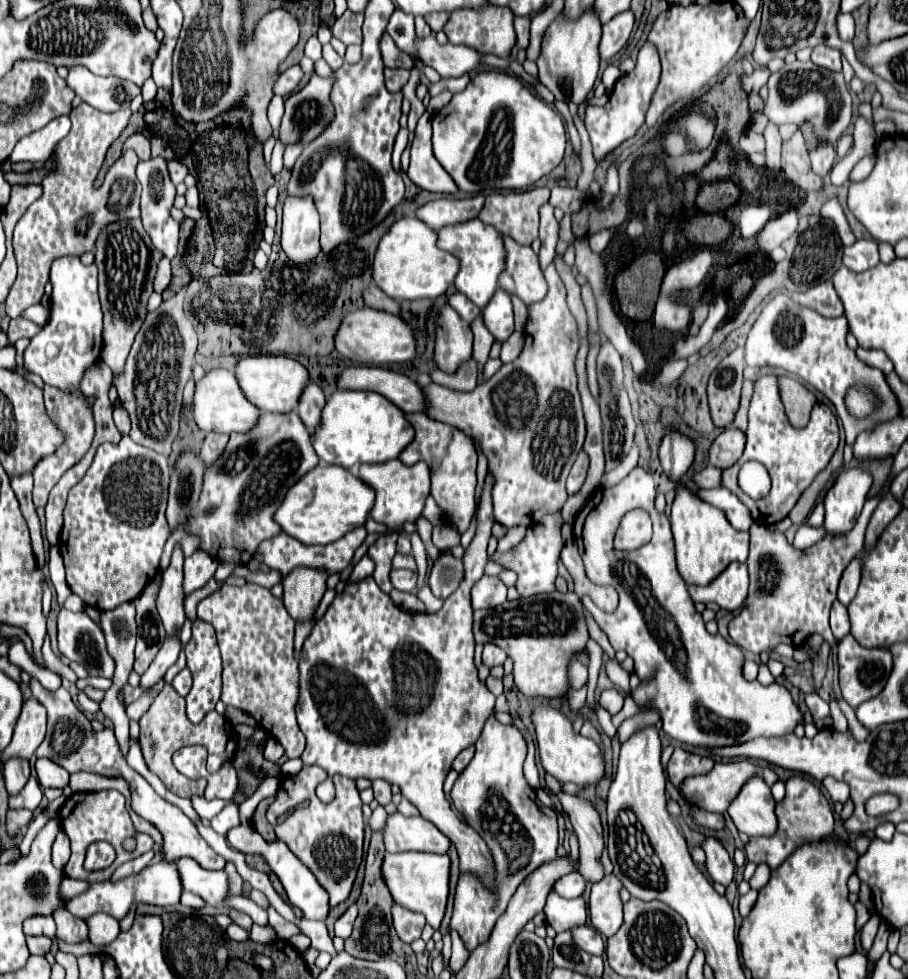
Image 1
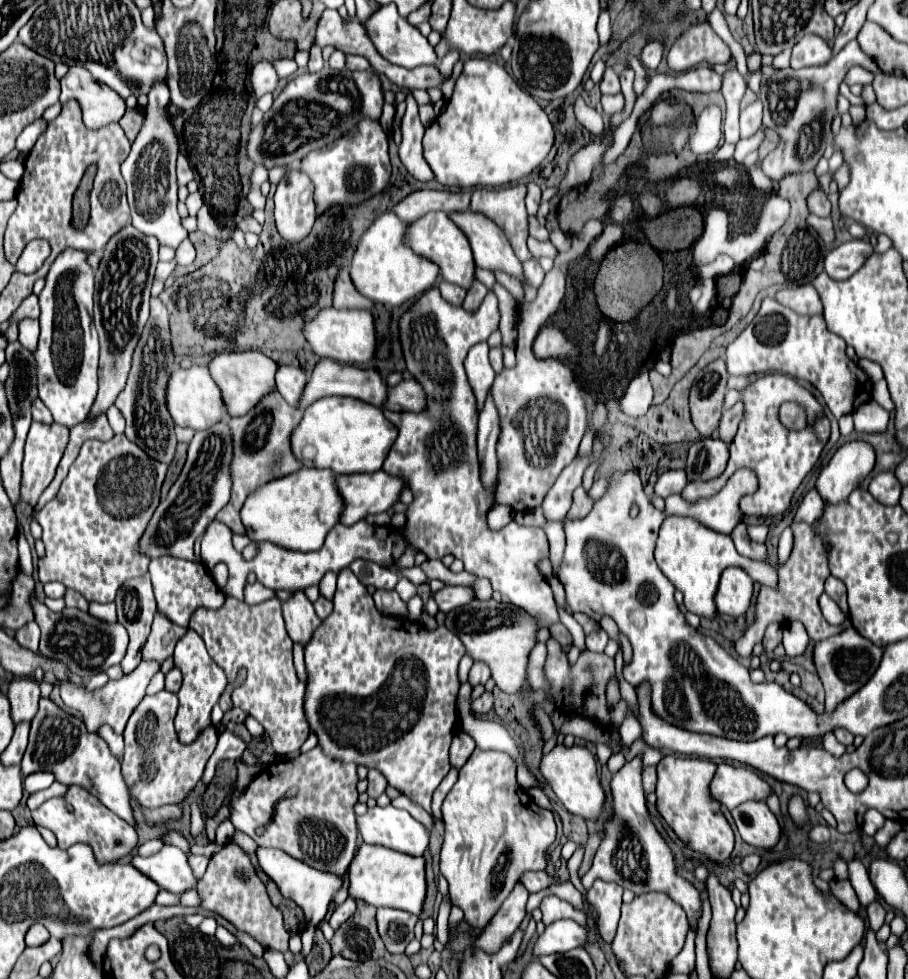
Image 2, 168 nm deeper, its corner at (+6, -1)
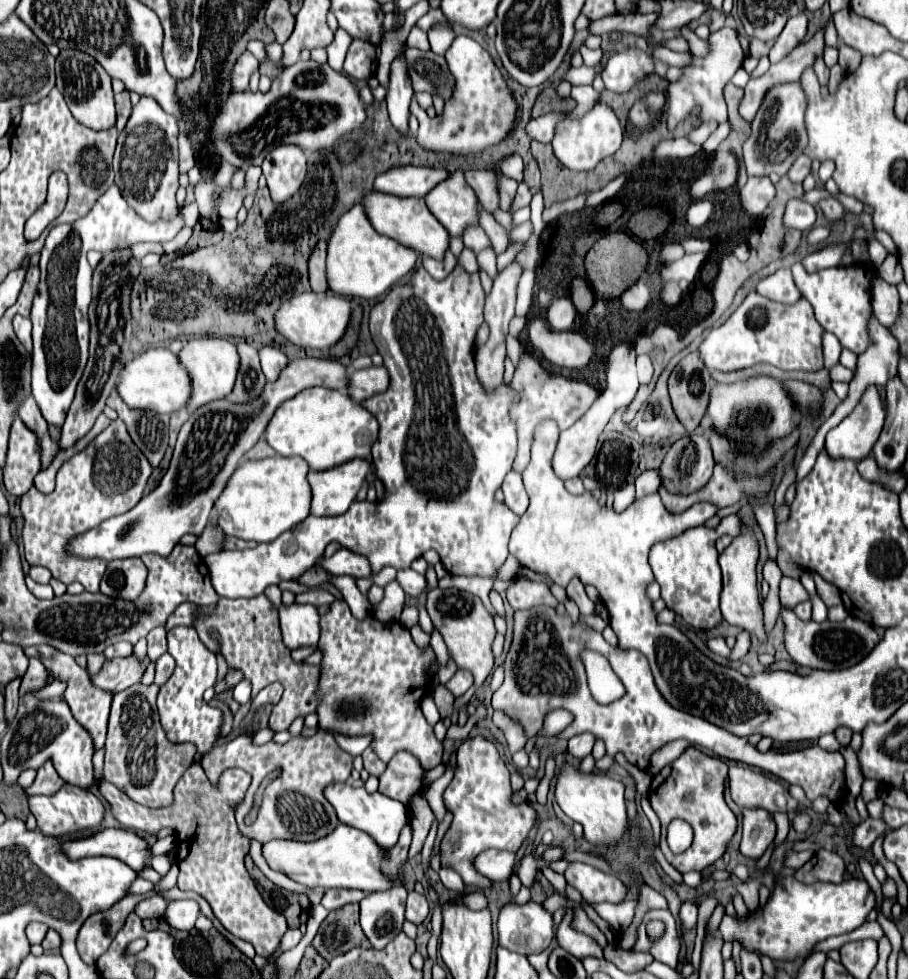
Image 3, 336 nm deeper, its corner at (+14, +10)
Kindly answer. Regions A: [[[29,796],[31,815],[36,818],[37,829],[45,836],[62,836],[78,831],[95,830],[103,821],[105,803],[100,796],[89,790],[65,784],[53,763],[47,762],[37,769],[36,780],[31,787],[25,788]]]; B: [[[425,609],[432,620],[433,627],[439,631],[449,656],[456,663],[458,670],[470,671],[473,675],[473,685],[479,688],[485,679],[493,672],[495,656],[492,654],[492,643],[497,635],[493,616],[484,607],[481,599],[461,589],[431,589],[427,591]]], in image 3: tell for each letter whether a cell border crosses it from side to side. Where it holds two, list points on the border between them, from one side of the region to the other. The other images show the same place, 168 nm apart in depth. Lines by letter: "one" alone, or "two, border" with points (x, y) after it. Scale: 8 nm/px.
A: two, border (64, 783), (52, 794), (33, 794), (29, 796)
B: one

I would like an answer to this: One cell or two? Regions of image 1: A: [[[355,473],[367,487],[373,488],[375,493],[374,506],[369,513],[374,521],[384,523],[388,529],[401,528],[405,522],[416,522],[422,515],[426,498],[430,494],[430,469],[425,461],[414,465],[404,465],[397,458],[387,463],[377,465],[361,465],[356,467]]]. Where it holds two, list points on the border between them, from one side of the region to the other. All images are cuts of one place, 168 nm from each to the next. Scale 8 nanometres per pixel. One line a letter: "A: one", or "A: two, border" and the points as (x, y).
A: one

